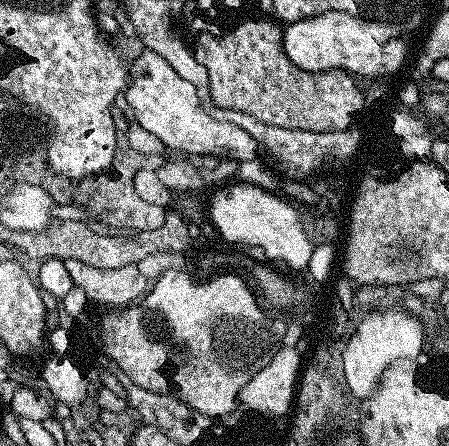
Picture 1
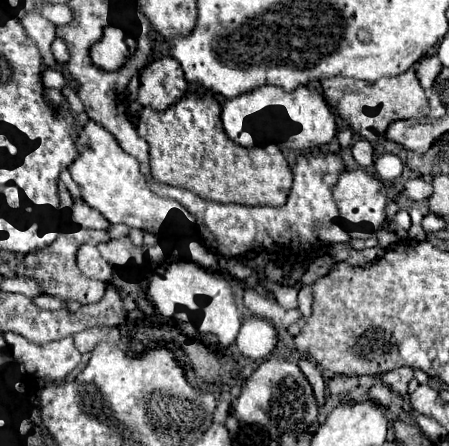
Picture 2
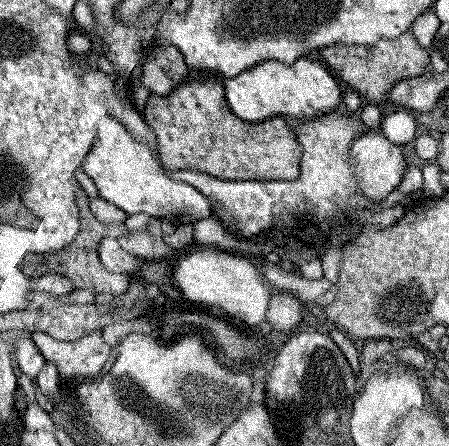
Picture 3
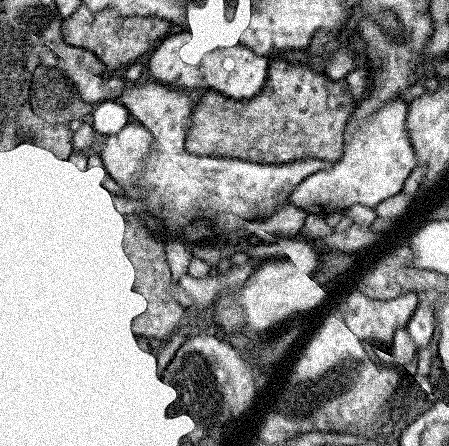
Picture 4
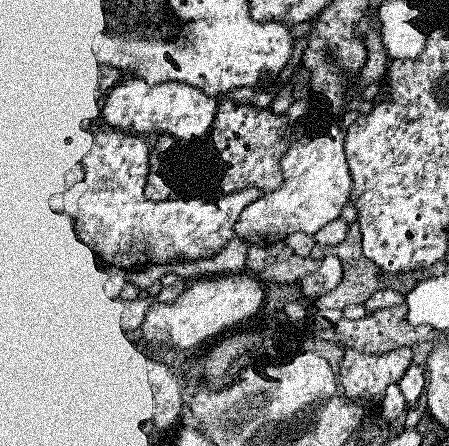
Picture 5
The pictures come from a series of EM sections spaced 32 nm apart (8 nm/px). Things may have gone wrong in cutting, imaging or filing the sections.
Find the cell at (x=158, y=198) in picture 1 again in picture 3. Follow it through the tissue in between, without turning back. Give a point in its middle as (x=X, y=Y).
(x=114, y=259)

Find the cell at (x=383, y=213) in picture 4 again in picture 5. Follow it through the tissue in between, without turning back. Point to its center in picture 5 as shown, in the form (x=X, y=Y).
(x=334, y=234)

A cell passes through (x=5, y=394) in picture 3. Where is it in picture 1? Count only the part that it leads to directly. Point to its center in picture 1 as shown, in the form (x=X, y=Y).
(x=3, y=293)

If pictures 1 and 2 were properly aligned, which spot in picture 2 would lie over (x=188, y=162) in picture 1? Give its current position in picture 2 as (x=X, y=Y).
(x=129, y=236)

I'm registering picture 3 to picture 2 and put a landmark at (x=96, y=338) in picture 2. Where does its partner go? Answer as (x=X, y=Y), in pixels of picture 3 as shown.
(x=125, y=329)

